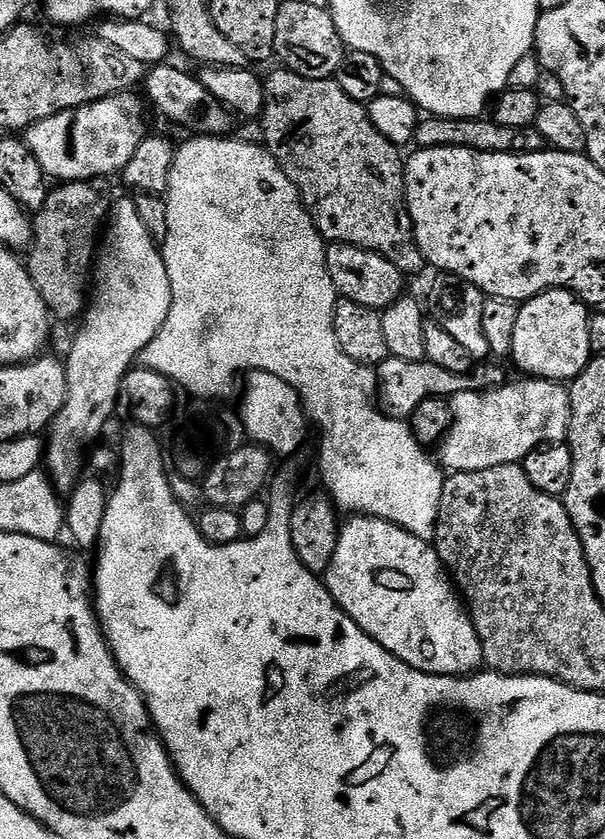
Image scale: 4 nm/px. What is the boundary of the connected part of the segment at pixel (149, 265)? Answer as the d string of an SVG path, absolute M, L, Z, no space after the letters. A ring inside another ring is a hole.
M117 199L108 213L106 231L102 236L102 243L98 248L98 259L94 268L94 283L90 292L90 303L83 313L84 325L72 344L72 349L66 355L68 369L68 397L62 410L52 419L50 433L52 437L46 440L46 472L57 492L71 494L79 487L85 475L86 453L88 444L95 445L108 419L116 412L116 403L122 400L124 376L129 368L137 363L138 357L144 347L160 333L160 328L170 314L170 274L166 274L166 262L161 245L146 230L145 223L141 221L134 199Z

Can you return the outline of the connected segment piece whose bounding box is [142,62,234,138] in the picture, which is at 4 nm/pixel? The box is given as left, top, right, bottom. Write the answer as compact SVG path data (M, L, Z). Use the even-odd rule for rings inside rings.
M172 62L149 67L144 77L142 92L151 107L153 104L166 119L173 120L184 128L193 128L193 133L221 138L231 133L228 131L232 128L232 120L234 121L233 113L216 101L214 94L210 94L210 90L202 86L199 78L175 68Z

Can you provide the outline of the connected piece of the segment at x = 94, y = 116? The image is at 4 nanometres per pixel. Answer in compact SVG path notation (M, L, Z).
M124 92L121 96L111 96L93 104L83 104L81 108L67 108L64 112L39 120L37 124L31 124L26 129L26 143L34 158L38 158L38 166L42 166L45 177L53 181L56 179L56 182L67 182L112 178L115 172L116 175L123 173L126 162L134 158L134 150L138 150L146 135L144 129L146 104L139 95L137 96L132 92Z

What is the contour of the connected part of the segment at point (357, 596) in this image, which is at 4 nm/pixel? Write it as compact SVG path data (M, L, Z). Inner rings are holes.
M353 515L343 521L334 562L322 579L336 605L374 642L406 662L414 670L435 676L470 676L481 671L484 664L482 642L468 609L454 587L448 569L429 541L410 534L397 524L376 516Z

